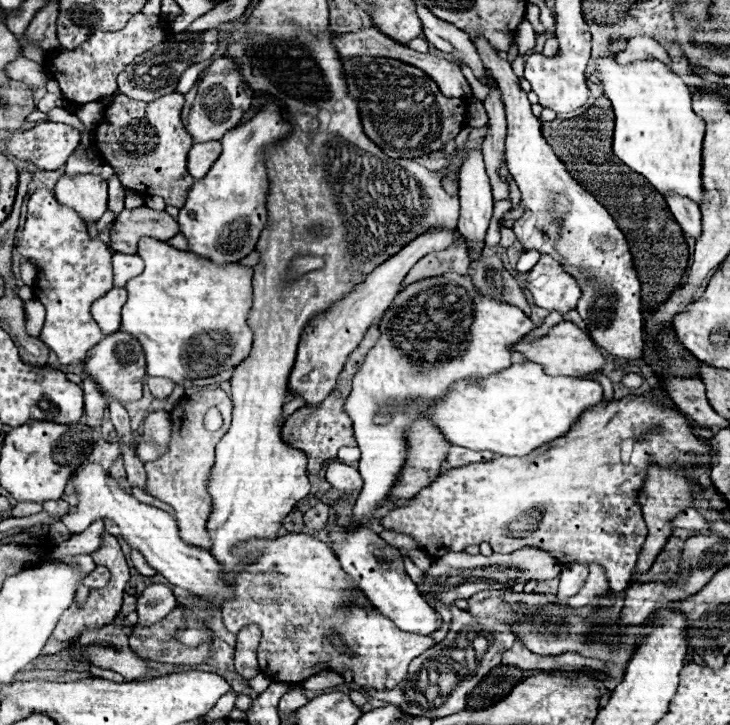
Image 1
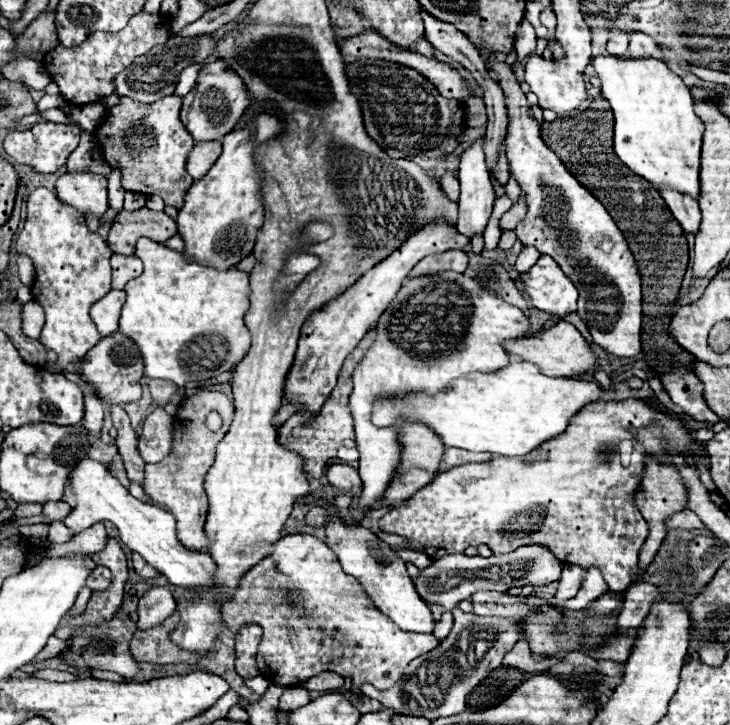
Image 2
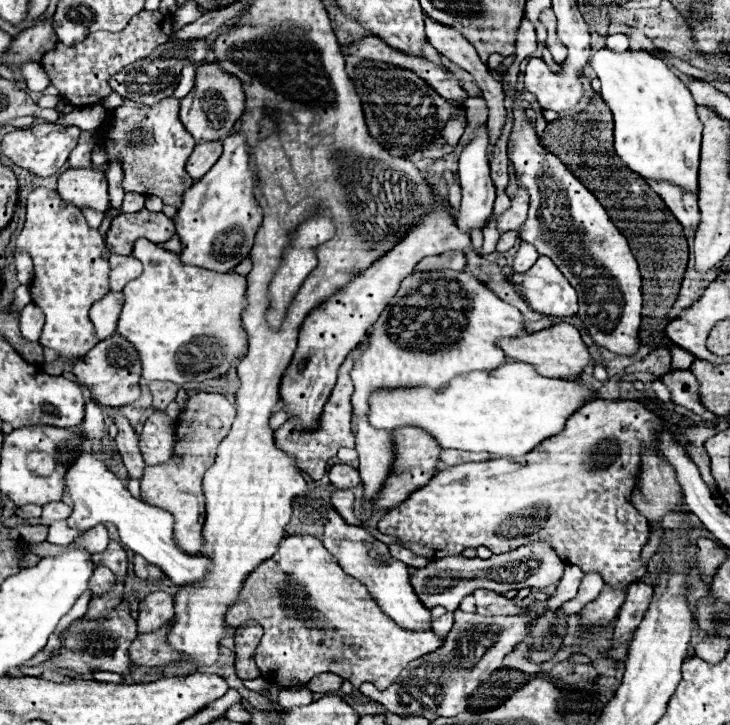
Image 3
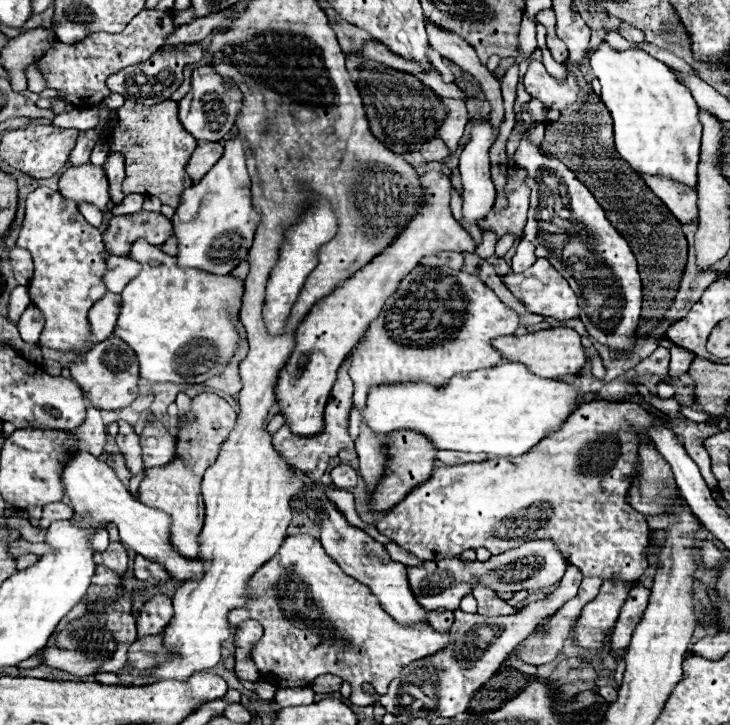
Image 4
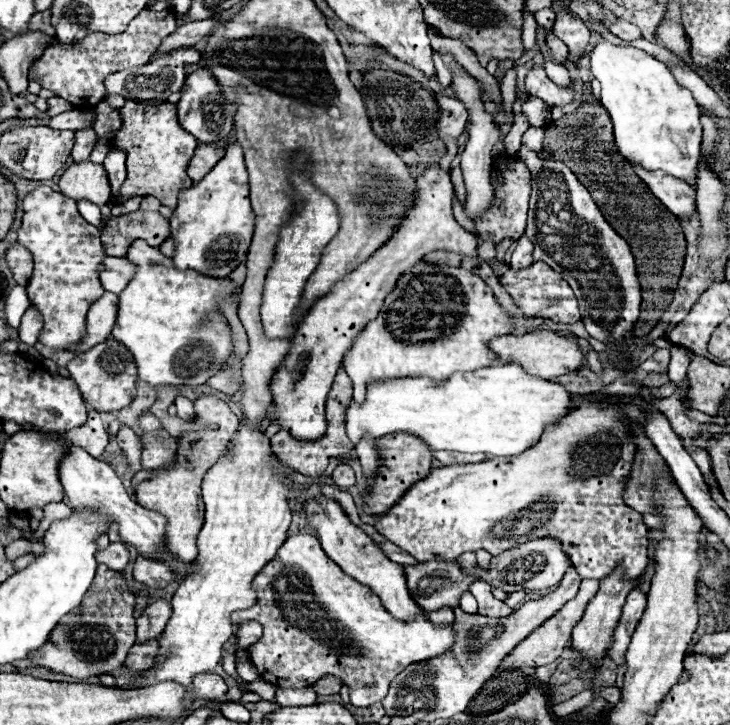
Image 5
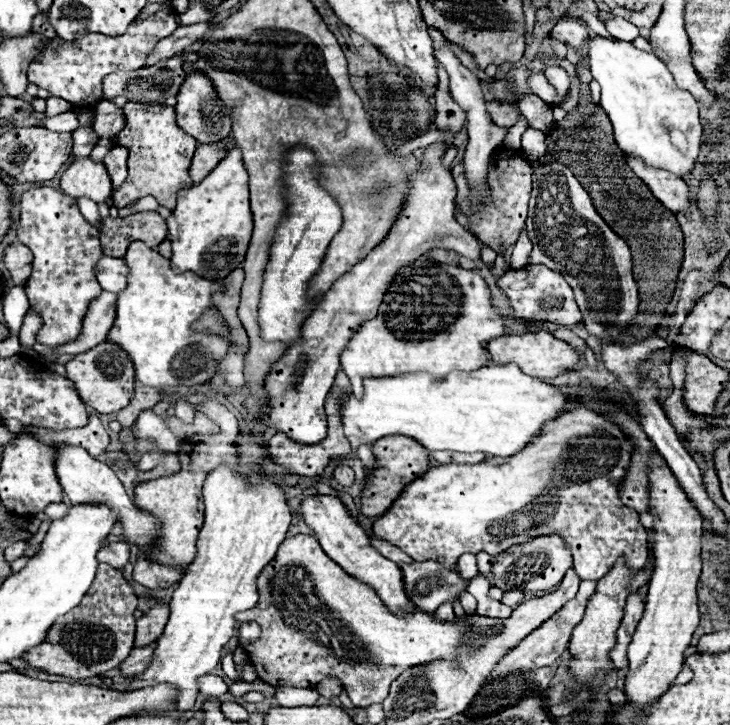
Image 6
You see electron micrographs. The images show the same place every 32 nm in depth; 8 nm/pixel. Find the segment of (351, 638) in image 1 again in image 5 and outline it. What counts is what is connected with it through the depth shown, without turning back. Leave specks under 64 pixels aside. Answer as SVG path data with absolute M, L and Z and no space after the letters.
M296 534L286 538L276 558L270 560L254 578L254 590L258 592L258 602L248 610L234 612L232 622L240 624L246 620L256 620L262 624L264 634L248 648L248 654L260 674L260 680L278 688L308 688L330 674L340 678L350 688L354 706L366 708L380 702L388 694L390 682L408 664L432 660L432 656L444 656L444 652L450 652L452 644L456 642L454 626L436 626L424 614L416 616L416 620L410 622L396 620L368 586L352 580L342 572L342 568L324 554L318 538L310 534Z

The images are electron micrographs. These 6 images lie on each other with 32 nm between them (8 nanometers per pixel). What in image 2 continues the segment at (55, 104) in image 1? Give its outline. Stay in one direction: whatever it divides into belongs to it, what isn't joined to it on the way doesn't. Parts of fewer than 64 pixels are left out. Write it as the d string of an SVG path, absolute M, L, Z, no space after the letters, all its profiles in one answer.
M46 94L46 96L42 96L42 100L38 102L38 108L40 108L40 110L58 108L60 104L64 104L64 98L62 98L60 94Z

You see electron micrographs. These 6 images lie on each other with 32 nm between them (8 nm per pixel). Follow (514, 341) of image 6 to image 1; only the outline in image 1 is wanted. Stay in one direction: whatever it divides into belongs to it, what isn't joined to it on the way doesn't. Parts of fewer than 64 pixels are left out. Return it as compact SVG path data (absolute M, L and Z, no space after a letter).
M572 322L556 324L556 328L552 328L552 332L548 332L548 336L542 336L540 340L518 340L510 346L510 350L522 354L528 362L540 364L548 376L582 378L586 374L600 372L604 366L604 358L594 348L594 342Z

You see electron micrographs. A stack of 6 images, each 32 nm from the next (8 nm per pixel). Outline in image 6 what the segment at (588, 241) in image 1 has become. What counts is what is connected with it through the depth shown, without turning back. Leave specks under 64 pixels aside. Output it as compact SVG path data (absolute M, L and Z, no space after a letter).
M526 154L524 158L534 168L534 188L526 218L528 236L534 244L530 264L544 264L560 272L574 290L576 302L584 314L586 330L600 340L610 342L612 336L622 334L628 322L638 314L638 290L632 278L630 248L608 228L608 224L604 224L592 206L588 192L564 164L552 162L548 166L538 166L538 160L532 160Z

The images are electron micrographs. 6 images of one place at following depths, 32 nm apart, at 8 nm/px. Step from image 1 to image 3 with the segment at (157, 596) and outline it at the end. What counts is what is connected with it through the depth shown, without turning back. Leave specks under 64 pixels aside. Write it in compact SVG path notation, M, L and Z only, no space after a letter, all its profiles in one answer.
M152 592L140 602L138 616L138 632L156 632L174 616L172 596L166 592Z

